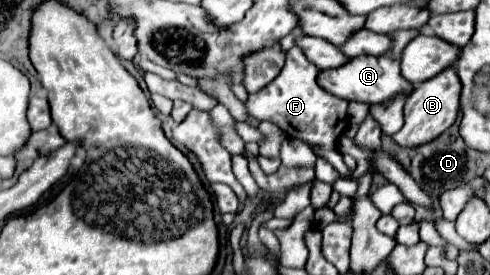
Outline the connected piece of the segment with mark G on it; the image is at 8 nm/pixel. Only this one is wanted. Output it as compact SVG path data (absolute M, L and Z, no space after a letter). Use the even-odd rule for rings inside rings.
M356 56L350 58L346 64L332 68L332 70L320 70L318 84L326 92L342 98L342 100L356 100L364 104L378 104L390 100L398 92L412 92L412 84L408 84L400 74L400 62L390 60L388 56Z

